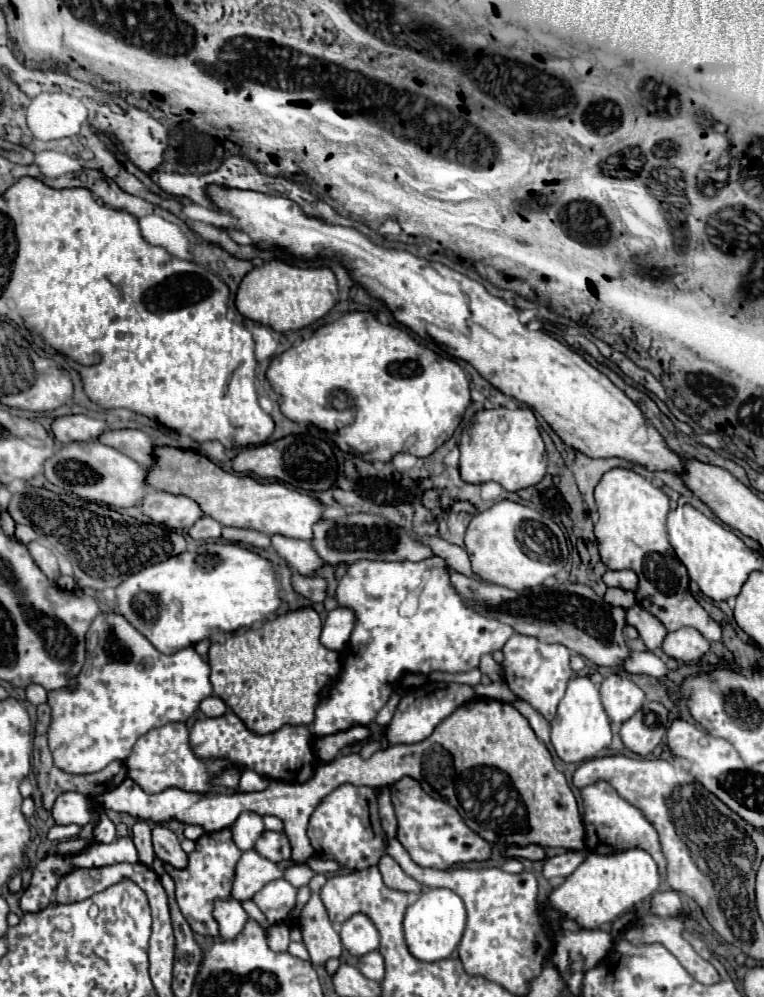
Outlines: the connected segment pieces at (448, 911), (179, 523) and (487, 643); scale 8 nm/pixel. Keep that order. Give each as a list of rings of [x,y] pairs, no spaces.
[[[430,888],[422,892],[422,896],[412,906],[408,906],[404,914],[404,936],[410,954],[426,962],[448,958],[456,950],[462,938],[464,924],[466,924],[466,910],[458,894],[454,894],[448,888]]]
[[[158,490],[148,492],[140,508],[150,520],[158,524],[166,524],[168,528],[174,530],[186,530],[190,528],[190,524],[194,524],[194,520],[202,516],[198,504],[188,496],[174,496]]]
[[[434,556],[430,560],[412,564],[412,562],[370,562],[358,560],[348,566],[346,574],[342,576],[338,590],[336,590],[338,606],[350,608],[356,614],[356,626],[350,636],[350,648],[342,656],[342,672],[330,696],[322,700],[316,708],[316,720],[312,724],[312,732],[316,736],[328,736],[340,730],[346,730],[354,724],[370,724],[378,710],[386,704],[388,696],[394,690],[396,680],[406,674],[430,674],[430,672],[468,672],[478,668],[480,656],[500,650],[506,640],[514,634],[508,624],[486,620],[478,616],[462,604],[460,596],[450,588],[448,578],[448,564]]]

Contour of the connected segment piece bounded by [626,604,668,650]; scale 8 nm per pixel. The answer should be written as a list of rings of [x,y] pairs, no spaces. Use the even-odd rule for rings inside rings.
[[[638,604],[628,608],[626,620],[628,620],[630,626],[634,626],[638,630],[638,634],[640,634],[640,638],[646,644],[648,650],[654,650],[654,648],[662,646],[664,638],[668,636],[668,630],[664,628],[664,624]]]

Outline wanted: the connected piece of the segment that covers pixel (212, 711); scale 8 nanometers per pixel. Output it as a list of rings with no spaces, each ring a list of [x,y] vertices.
[[[208,696],[200,702],[200,710],[206,716],[222,716],[226,712],[226,704],[218,696]]]

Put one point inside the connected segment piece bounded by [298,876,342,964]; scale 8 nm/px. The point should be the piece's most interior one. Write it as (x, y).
(321, 940)

